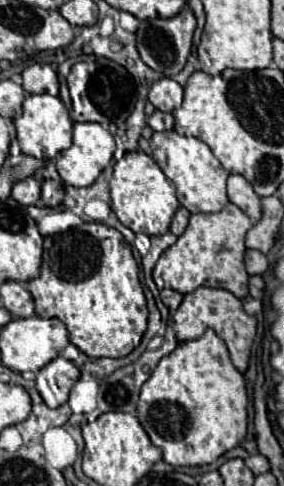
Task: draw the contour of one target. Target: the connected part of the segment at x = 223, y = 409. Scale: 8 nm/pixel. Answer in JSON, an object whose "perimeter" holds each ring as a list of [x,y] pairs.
{"perimeter":[[[207,328],[197,340],[181,342],[169,356],[161,358],[149,380],[141,388],[137,418],[151,442],[161,448],[163,460],[171,466],[203,466],[233,450],[247,434],[247,390],[243,374],[233,366],[225,342]]]}

